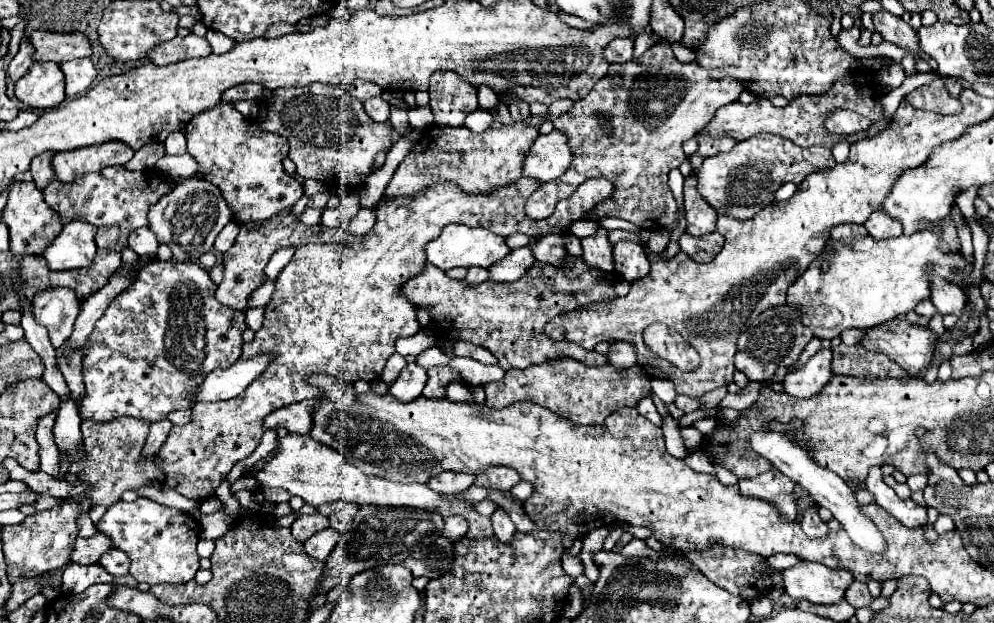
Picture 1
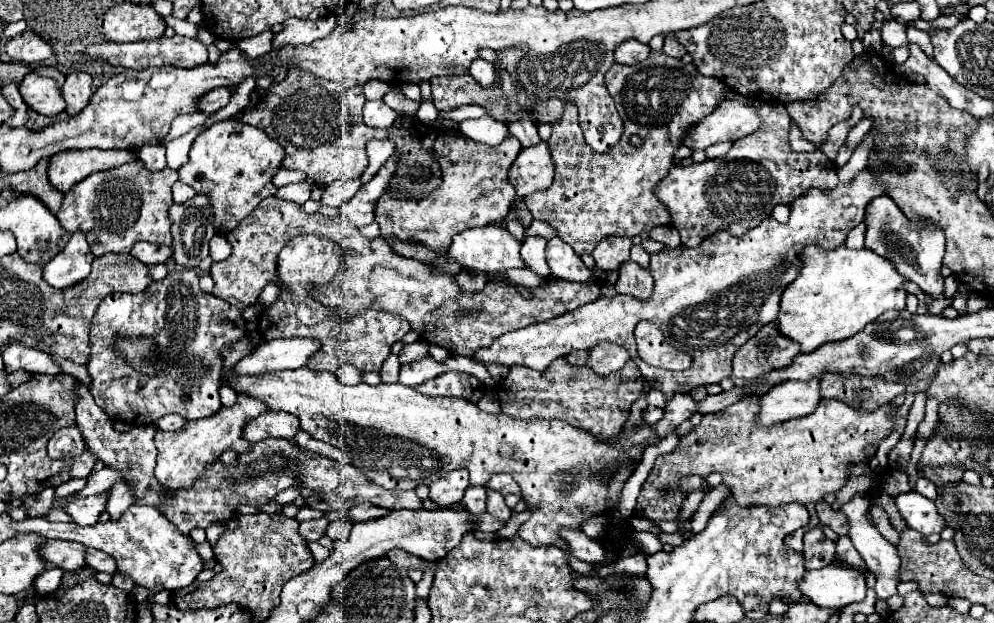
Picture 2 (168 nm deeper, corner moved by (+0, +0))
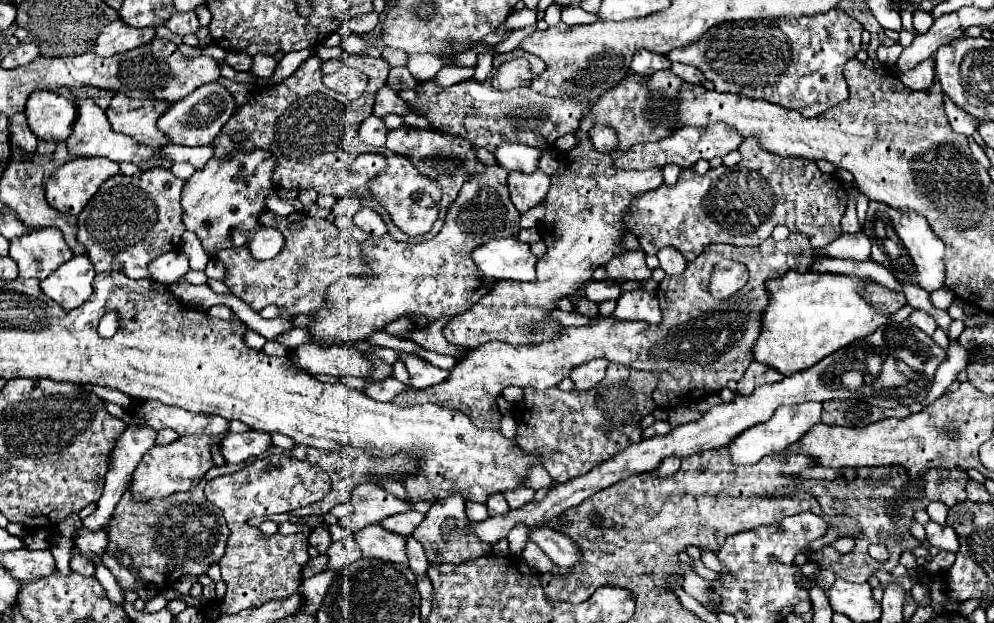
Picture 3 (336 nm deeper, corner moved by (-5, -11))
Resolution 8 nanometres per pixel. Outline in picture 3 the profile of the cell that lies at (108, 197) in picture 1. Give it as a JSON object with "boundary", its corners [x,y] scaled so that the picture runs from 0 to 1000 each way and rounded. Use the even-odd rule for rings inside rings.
{"boundary":[[[170,273],[138,276],[134,283],[118,279],[106,289],[98,311],[88,324],[77,347],[77,385],[86,392],[88,408],[98,437],[124,437],[128,446],[150,446],[150,421],[164,404],[182,395],[186,363],[182,356],[182,305],[186,289],[174,283]]]}

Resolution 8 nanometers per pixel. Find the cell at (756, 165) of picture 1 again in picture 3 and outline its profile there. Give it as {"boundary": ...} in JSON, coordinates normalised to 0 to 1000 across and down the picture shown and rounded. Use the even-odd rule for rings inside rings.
{"boundary":[[[752,222],[743,234],[743,244],[745,260],[737,270],[713,270],[707,283],[697,270],[689,270],[679,299],[665,295],[655,308],[643,311],[633,327],[627,356],[651,408],[661,408],[673,395],[683,401],[691,417],[697,417],[717,388],[764,395],[782,360],[810,376],[820,398],[832,395],[846,379],[844,356],[854,315],[836,279],[826,276],[818,257],[786,254],[770,244],[760,222]]]}

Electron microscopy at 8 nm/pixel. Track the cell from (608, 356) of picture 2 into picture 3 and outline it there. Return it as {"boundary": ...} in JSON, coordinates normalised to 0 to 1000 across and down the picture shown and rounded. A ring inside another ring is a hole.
{"boundary":[[[601,575],[593,584],[585,584],[585,587],[576,591],[572,607],[574,607],[578,626],[595,626],[601,613],[607,610],[611,587],[613,587],[613,581],[609,575]]]}

